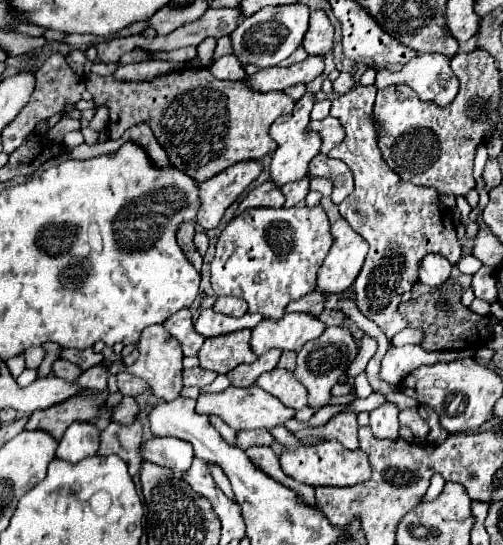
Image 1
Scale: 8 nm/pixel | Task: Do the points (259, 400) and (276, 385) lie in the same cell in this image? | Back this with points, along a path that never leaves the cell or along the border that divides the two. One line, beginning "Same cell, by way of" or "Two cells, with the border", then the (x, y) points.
Two cells, with the border (255, 385), (258, 385), (262, 390), (266, 390), (268, 394), (279, 398), (283, 405), (289, 406), (289, 409), (296, 411)

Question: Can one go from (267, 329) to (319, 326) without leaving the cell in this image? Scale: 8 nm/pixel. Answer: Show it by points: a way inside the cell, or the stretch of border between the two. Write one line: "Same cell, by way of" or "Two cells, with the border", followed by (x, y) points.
Same cell, by way of (275, 327)

